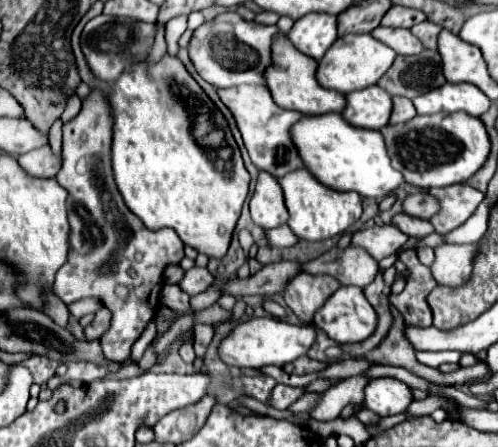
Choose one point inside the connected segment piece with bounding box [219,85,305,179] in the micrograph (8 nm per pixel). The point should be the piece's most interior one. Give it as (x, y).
(266, 128)

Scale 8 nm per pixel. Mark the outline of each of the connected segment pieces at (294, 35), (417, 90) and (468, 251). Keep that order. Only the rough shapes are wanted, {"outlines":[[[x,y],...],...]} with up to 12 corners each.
{"outlines":[[[307,13],[287,39],[319,61],[337,39],[337,17]],[[437,51],[399,55],[379,87],[415,99],[447,83]],[[481,241],[441,245],[431,273],[439,285],[463,287]]]}

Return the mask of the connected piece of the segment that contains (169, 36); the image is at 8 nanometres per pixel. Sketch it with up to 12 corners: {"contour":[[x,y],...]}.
{"contour":[[185,15],[165,25],[167,51],[173,56],[187,29]]}

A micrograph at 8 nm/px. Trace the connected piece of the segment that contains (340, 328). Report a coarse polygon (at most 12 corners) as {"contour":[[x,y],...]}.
{"contour":[[339,287],[315,327],[341,345],[375,333],[377,313],[357,287]]}

